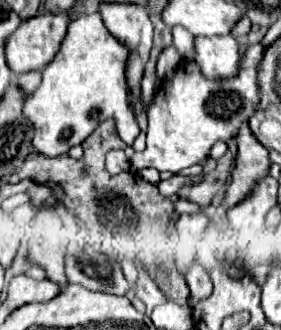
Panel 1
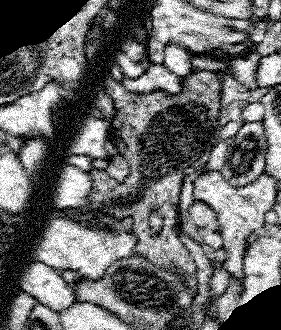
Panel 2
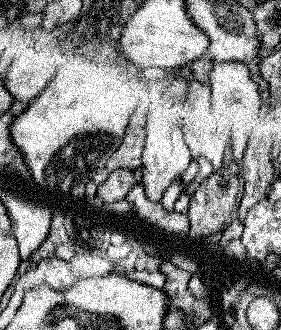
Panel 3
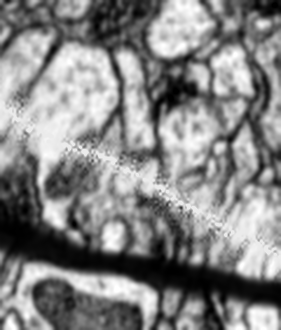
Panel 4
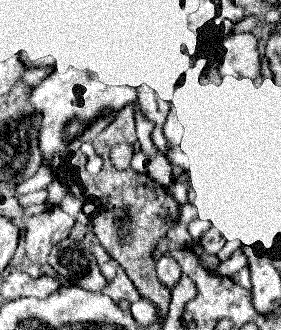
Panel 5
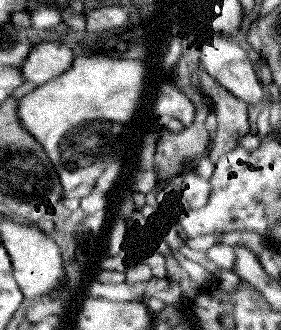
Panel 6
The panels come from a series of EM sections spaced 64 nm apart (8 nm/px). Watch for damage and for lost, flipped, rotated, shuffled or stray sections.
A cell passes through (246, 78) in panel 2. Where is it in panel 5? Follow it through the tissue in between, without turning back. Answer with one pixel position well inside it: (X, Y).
(146, 313)

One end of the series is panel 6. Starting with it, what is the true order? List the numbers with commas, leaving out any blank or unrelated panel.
6, 3, 4, 5, 1, 2

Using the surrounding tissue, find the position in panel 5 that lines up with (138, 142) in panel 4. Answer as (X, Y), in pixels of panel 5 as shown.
(153, 123)

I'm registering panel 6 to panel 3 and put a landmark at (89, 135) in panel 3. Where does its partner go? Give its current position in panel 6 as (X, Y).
(113, 121)

